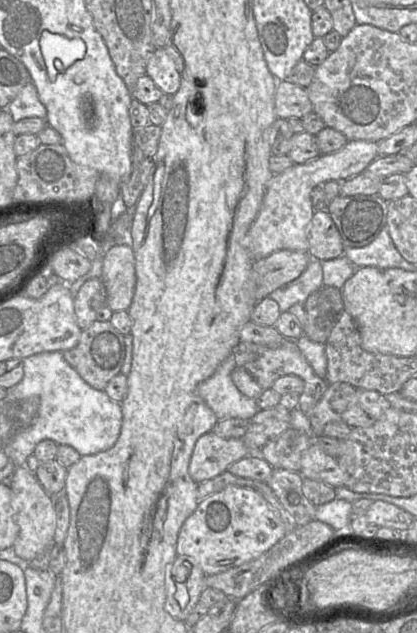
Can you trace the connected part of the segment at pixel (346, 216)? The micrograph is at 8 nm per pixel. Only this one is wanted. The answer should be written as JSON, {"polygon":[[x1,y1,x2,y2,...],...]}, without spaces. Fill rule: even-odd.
{"polygon":[[378,194,338,195,326,207,344,248,371,243,386,225,387,202]]}

